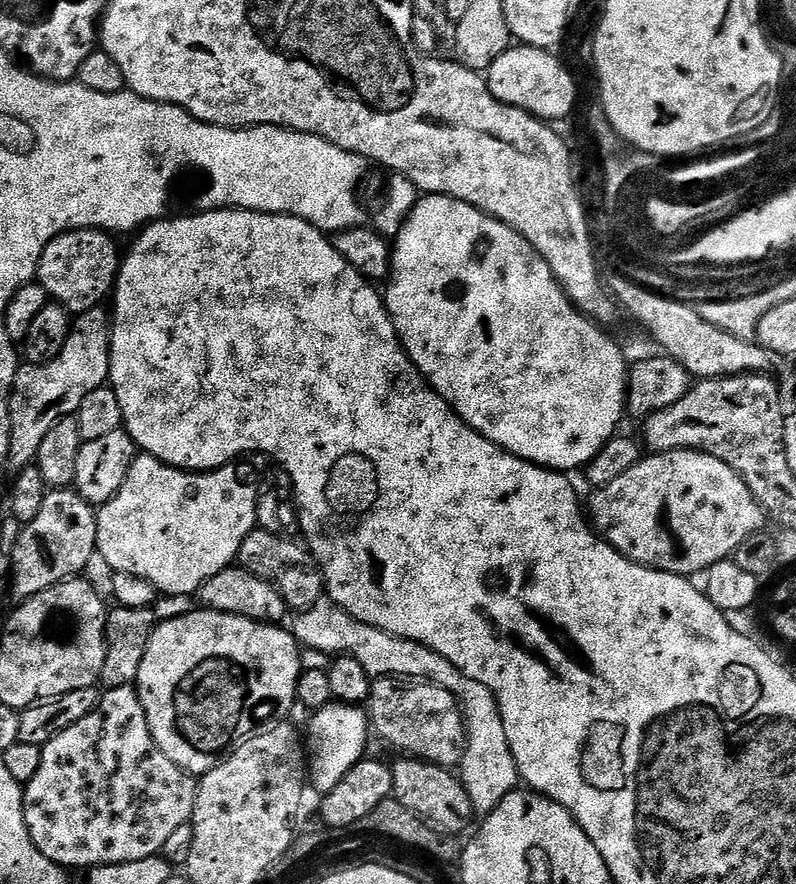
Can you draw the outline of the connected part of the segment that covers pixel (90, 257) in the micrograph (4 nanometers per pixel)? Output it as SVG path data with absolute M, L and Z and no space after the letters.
M77 228L74 232L64 232L47 244L36 265L35 279L44 287L45 292L55 303L67 308L69 313L79 314L97 307L104 295L113 291L116 273L120 270L121 253L116 253L116 244L109 233L99 228Z

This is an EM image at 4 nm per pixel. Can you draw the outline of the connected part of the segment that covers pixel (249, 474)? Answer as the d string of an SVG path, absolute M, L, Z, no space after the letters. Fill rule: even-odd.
M147 454L137 455L136 460L130 466L128 477L124 479L123 486L104 504L99 505L96 512L96 551L99 559L104 559L109 564L112 572L125 572L134 574L143 580L149 580L156 588L157 593L168 596L188 596L199 593L203 584L205 584L214 574L229 567L239 557L242 542L257 527L256 523L256 500L262 493L260 480L256 477L256 472L244 462L233 462L224 464L212 472L186 472L183 468L172 468L168 464L163 464L158 458Z

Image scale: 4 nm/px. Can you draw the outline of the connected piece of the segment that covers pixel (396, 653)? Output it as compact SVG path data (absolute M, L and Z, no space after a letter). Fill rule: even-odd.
M317 602L311 608L303 609L297 616L300 617L290 624L290 631L305 649L347 654L367 670L369 677L423 680L437 684L439 688L444 688L456 697L466 729L466 747L462 752L462 767L458 775L463 780L464 788L470 794L470 802L477 813L487 814L494 811L502 798L506 798L506 794L521 783L520 771L516 769L512 751L506 742L502 714L498 710L494 694L486 686L463 676L450 662L446 662L442 654L430 650L425 644L416 640L403 640L380 628L371 628L361 620L353 620L347 612L331 602Z

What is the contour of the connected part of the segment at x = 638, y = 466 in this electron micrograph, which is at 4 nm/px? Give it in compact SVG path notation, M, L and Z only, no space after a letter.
M679 448L677 452L658 452L645 455L634 466L630 466L630 470L626 470L626 474L622 474L622 478L614 478L614 482L610 482L604 488L595 489L591 494L593 495L592 501L589 504L587 501L586 504L591 523L594 525L595 531L607 540L616 551L621 552L625 558L632 560L635 564L645 564L648 568L657 568L660 572L673 572L676 576L685 578L692 578L695 572L696 575L703 573L704 569L709 568L714 562L729 559L747 536L759 532L765 527L766 513L752 497L752 492L746 486L744 479L740 477L740 473L735 472L730 466L726 466L726 462L705 452L694 452L691 448Z

